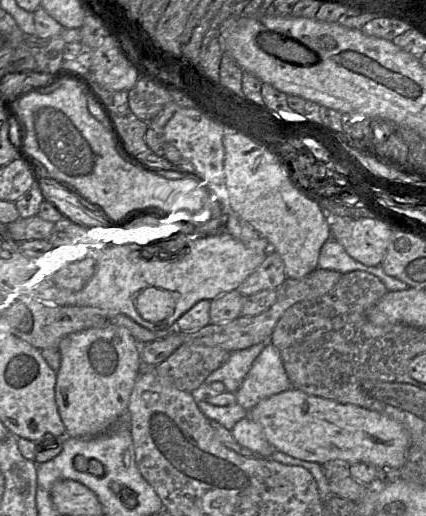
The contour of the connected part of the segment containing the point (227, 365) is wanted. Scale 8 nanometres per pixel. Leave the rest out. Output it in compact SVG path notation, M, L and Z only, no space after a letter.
M267 340L251 348L230 353L228 359L209 375L202 386L208 386L214 381L221 382L224 384L226 392L237 392L254 360L266 344L270 344L270 341Z

